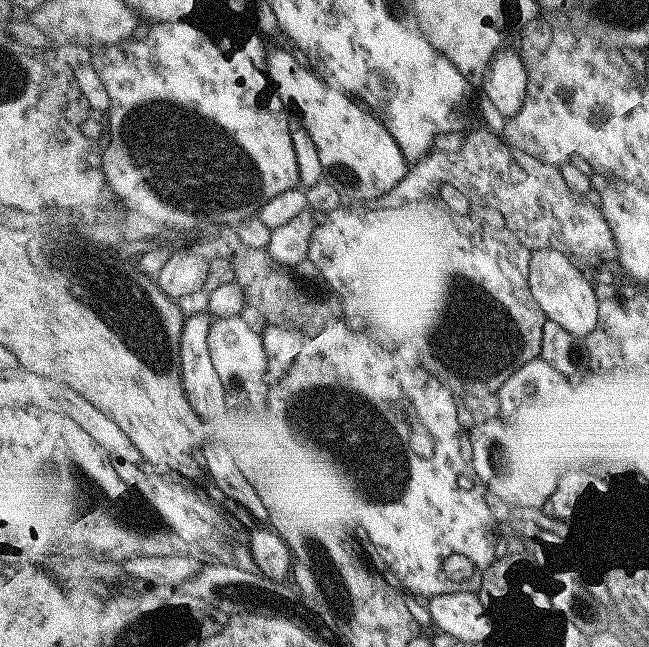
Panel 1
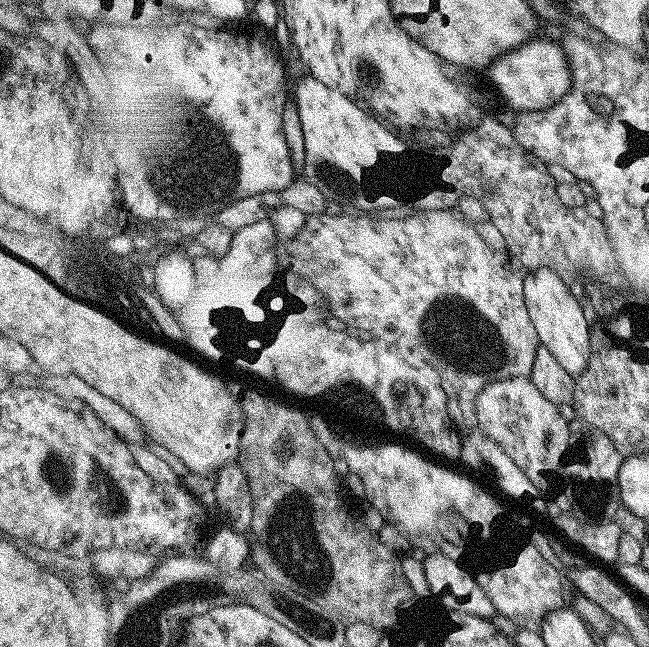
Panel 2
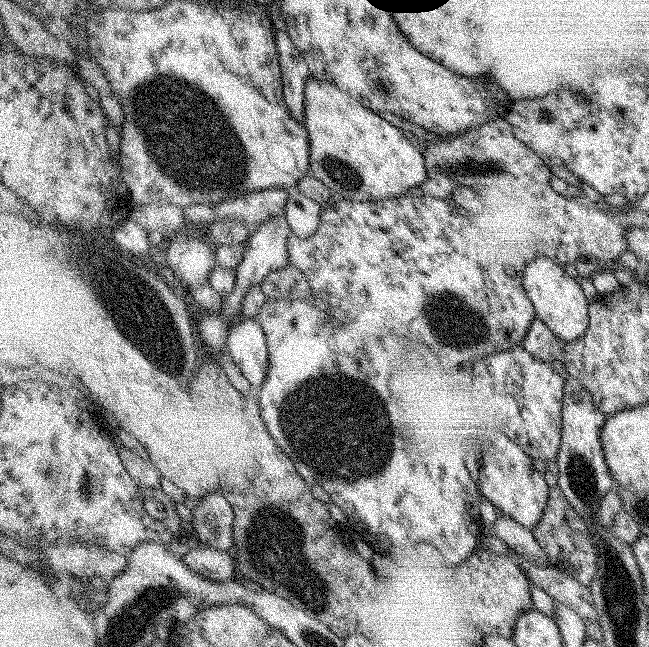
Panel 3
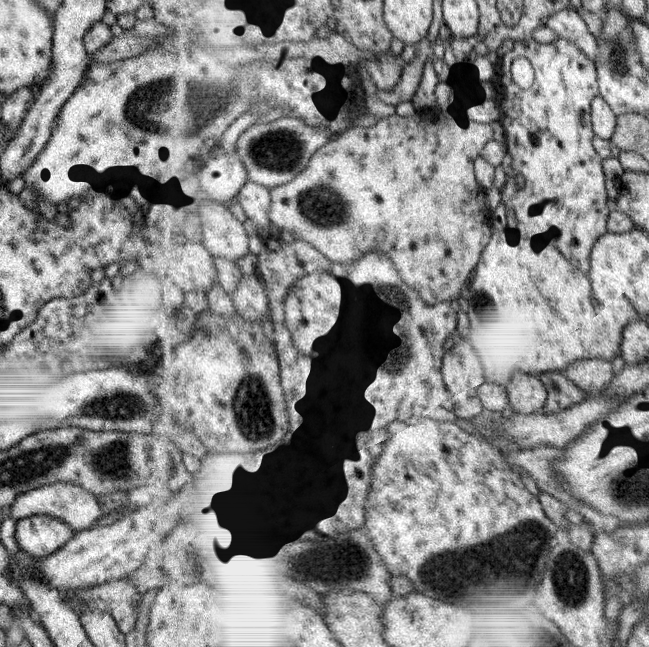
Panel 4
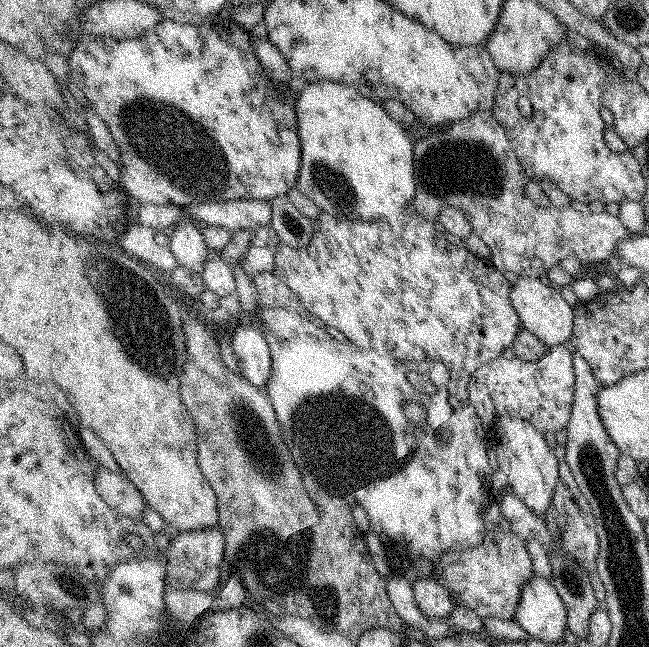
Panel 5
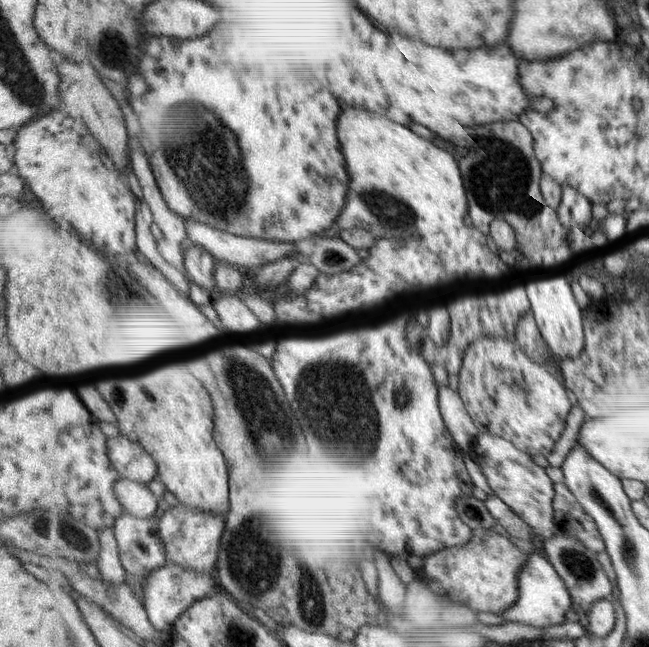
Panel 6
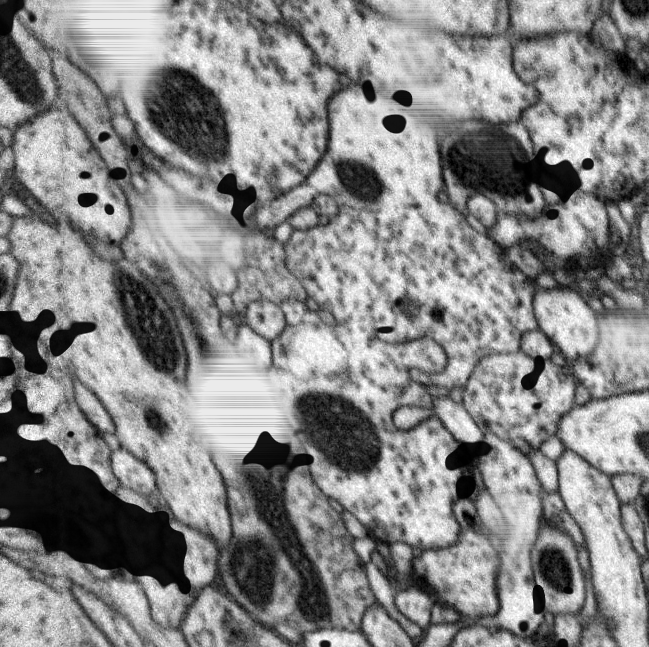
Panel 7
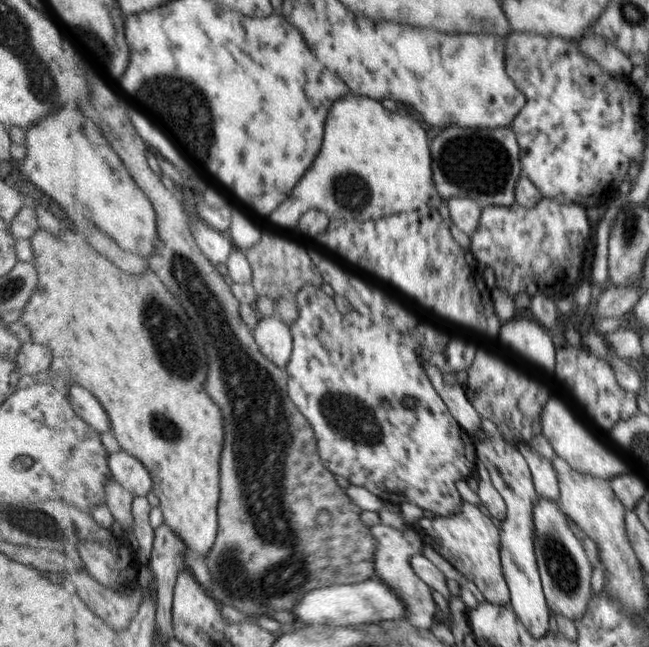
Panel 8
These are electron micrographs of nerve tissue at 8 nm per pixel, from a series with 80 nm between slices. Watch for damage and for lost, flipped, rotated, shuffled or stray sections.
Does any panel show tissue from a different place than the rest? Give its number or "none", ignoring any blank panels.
4

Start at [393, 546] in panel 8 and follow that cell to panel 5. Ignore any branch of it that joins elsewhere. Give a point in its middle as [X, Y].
[378, 646]

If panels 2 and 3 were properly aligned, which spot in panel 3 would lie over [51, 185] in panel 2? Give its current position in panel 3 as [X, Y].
[45, 172]

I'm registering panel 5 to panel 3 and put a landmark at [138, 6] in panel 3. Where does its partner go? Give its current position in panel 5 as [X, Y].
[112, 32]

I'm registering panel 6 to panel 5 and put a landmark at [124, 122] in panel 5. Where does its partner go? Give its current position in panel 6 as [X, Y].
[162, 132]

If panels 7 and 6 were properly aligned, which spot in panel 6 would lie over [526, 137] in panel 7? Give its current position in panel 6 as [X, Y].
[529, 143]

